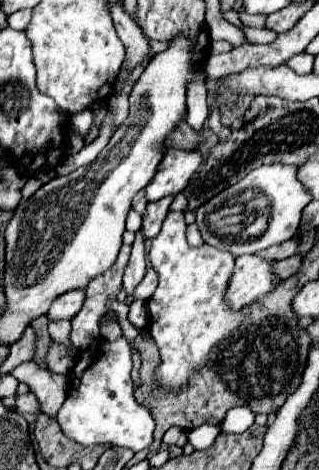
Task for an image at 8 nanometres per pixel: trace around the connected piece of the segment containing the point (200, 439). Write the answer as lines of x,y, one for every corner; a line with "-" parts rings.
201,425
189,433
189,443
195,449
207,449
213,445
213,441
219,433
221,433
219,425

